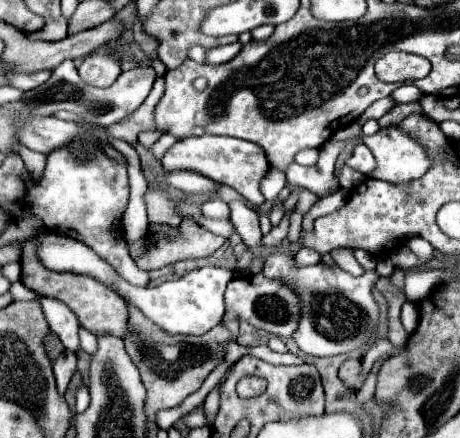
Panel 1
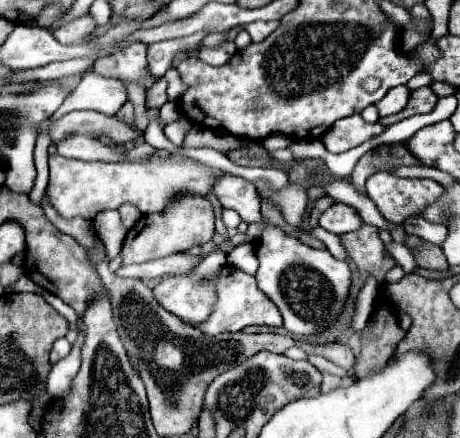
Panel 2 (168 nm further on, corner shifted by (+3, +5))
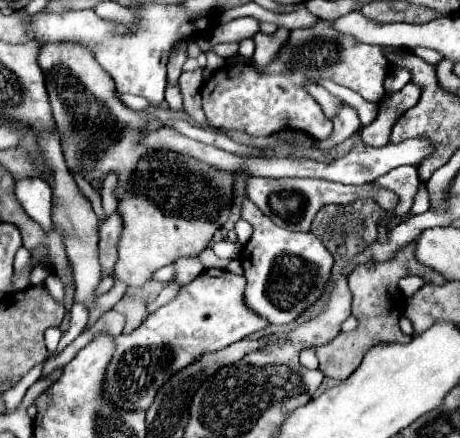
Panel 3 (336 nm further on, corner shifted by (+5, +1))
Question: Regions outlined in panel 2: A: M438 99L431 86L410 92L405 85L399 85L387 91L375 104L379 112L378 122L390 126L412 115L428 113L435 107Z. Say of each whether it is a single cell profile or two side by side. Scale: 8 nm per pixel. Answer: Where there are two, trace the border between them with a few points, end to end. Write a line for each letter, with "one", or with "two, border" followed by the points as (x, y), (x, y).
A: two, border (411, 92), (407, 102), (400, 110), (379, 118)

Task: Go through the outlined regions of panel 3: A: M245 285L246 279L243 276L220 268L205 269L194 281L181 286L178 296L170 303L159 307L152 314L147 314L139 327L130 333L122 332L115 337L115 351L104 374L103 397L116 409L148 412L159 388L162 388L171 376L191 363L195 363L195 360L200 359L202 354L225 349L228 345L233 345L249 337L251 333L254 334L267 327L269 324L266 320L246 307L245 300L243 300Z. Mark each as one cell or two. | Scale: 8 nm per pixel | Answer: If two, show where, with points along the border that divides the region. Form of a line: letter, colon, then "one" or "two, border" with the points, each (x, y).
A: one

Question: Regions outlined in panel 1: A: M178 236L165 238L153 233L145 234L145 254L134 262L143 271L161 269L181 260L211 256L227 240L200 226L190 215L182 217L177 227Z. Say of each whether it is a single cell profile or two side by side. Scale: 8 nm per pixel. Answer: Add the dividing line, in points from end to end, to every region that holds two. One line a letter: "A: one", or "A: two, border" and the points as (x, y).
A: one

